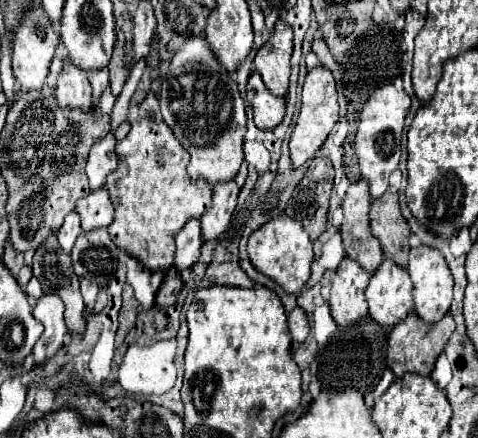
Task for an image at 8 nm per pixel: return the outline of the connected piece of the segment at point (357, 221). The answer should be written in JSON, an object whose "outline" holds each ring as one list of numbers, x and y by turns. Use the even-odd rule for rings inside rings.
{"outline":[[367,181,351,183,343,201,343,225,341,237,349,259,357,261,367,273,375,273,383,261,379,241,371,237,369,229,369,205,371,197,367,193]]}

